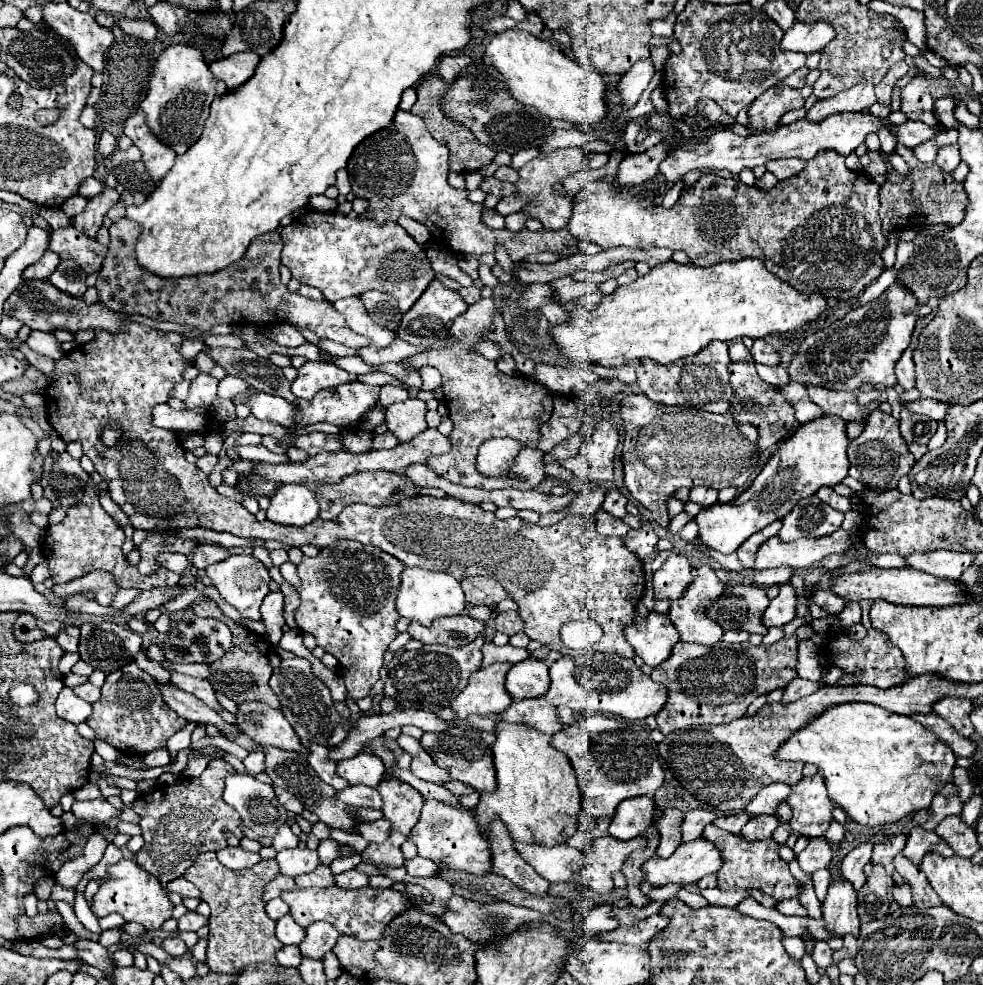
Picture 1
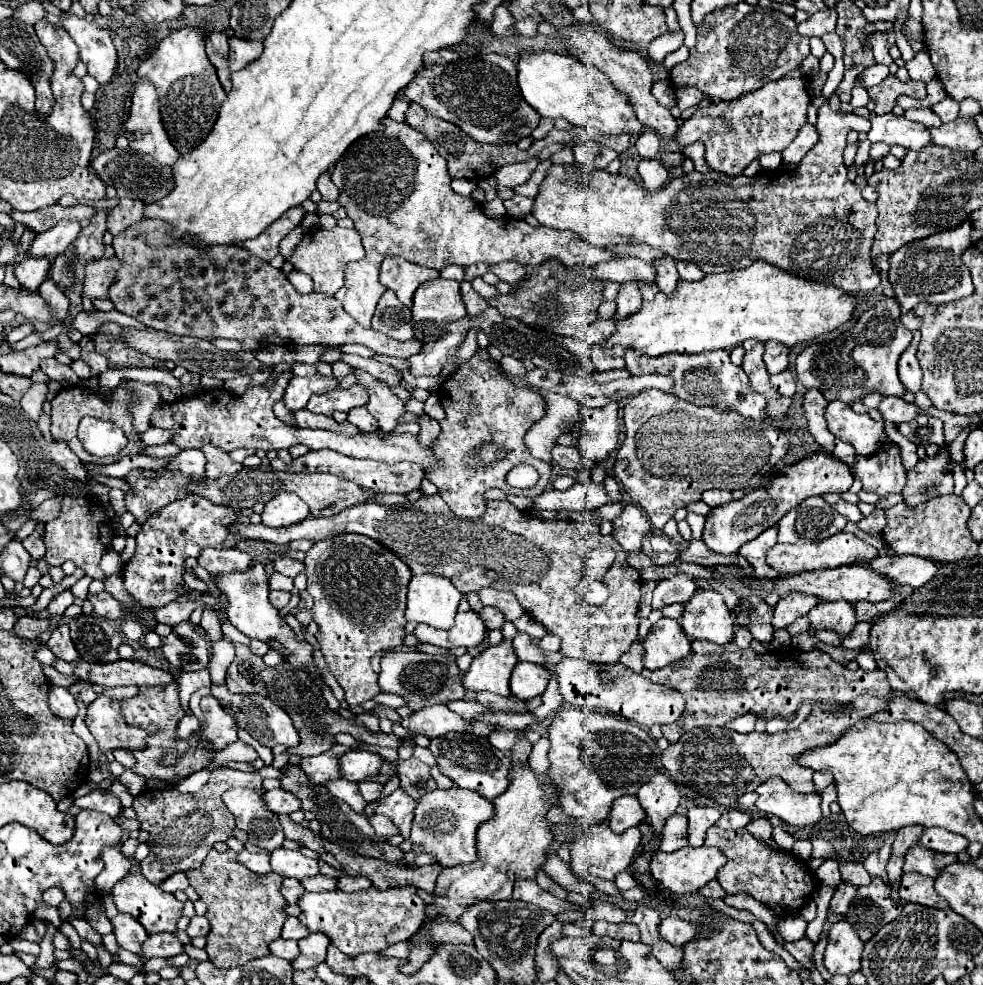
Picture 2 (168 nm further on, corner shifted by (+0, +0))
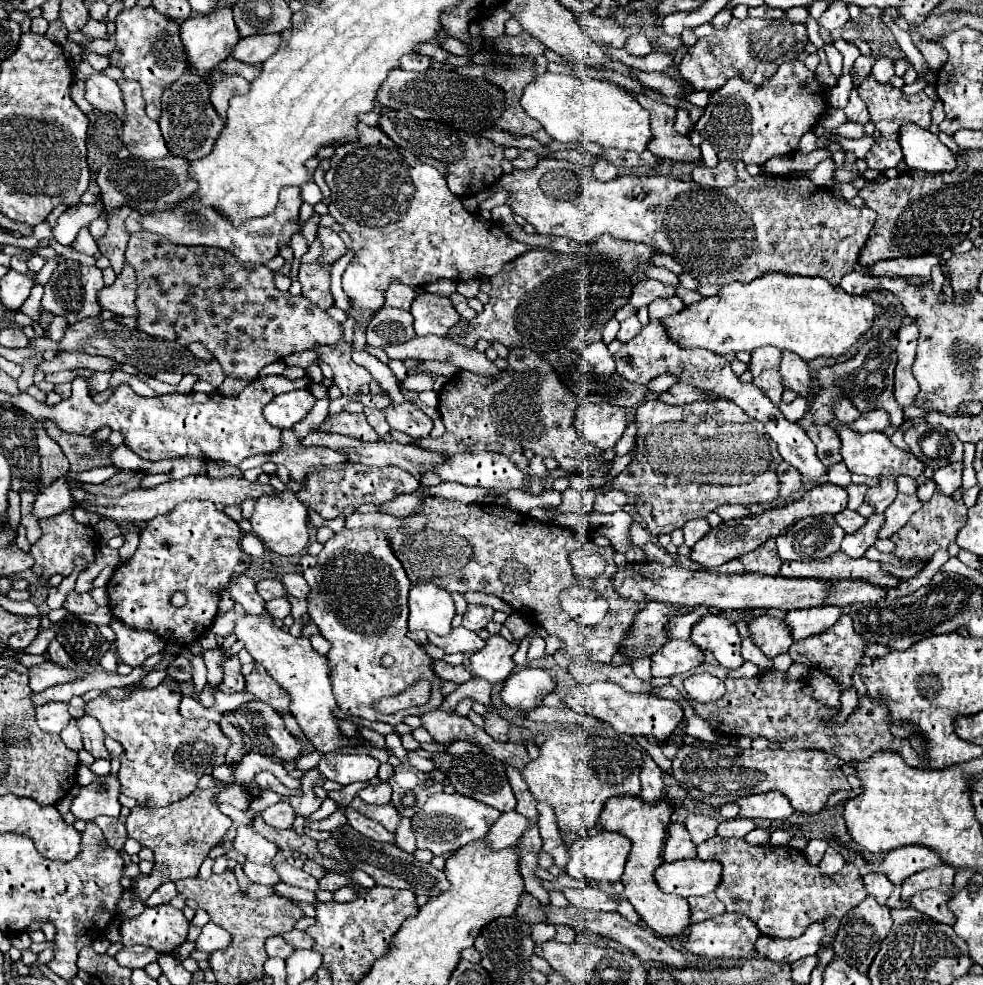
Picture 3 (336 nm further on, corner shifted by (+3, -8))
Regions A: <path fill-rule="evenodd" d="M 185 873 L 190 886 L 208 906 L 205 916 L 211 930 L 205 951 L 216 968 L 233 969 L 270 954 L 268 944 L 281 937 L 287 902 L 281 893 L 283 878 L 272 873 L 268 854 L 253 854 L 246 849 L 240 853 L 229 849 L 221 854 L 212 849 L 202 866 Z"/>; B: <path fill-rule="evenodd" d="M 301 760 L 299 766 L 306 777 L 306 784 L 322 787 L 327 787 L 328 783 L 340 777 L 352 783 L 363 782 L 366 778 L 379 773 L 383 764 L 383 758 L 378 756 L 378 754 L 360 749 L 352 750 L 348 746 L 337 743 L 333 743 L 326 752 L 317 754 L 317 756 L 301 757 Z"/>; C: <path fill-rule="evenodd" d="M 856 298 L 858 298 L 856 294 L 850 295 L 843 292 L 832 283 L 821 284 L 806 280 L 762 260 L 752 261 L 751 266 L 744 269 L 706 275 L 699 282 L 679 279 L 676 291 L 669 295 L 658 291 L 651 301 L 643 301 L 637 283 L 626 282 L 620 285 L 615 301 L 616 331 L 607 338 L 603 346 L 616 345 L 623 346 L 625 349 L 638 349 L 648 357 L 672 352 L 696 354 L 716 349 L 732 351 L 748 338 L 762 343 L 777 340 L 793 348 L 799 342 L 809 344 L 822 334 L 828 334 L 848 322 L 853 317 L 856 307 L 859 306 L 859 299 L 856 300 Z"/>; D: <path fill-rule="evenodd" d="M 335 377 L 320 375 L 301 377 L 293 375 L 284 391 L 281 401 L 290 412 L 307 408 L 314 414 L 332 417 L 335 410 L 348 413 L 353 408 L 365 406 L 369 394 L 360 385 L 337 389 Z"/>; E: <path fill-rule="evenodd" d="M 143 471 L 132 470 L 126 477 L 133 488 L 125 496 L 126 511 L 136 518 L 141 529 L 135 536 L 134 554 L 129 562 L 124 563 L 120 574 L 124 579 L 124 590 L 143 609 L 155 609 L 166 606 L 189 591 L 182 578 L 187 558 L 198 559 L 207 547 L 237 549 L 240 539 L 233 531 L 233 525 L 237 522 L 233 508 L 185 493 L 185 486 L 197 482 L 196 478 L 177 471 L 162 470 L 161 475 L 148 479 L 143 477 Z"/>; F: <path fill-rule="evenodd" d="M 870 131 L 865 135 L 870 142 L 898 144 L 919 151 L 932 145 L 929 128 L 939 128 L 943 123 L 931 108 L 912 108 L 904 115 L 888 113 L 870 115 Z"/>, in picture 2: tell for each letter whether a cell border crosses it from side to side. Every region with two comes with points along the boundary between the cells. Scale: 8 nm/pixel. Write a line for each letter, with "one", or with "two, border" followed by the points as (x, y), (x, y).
A: two, border (237, 853), (236, 857), (252, 871), (261, 875), (271, 873)
B: two, border (350, 749), (337, 761), (337, 769), (341, 776)
C: two, border (643, 301), (642, 307), (638, 312), (622, 319), (614, 319)
D: two, border (336, 389), (329, 389), (323, 393), (313, 395), (308, 400), (306, 407)
E: two, border (186, 495), (160, 507), (141, 525)
F: two, border (902, 115), (911, 121), (921, 123), (928, 129)

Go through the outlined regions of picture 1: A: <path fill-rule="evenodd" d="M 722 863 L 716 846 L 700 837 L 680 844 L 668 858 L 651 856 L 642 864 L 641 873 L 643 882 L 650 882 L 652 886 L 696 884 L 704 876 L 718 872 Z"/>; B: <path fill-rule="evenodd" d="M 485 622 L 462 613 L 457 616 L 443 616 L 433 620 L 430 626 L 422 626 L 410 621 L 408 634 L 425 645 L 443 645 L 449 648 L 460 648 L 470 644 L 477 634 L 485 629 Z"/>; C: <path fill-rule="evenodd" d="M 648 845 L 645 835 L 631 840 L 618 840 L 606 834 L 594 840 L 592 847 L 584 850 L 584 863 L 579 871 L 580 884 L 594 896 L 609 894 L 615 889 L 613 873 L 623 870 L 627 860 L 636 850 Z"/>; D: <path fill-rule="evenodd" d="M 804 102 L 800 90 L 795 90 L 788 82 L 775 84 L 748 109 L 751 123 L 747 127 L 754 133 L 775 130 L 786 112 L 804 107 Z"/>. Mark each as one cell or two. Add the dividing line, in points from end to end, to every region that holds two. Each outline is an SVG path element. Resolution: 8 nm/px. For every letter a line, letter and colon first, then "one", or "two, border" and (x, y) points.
A: one
B: one
C: one
D: one

